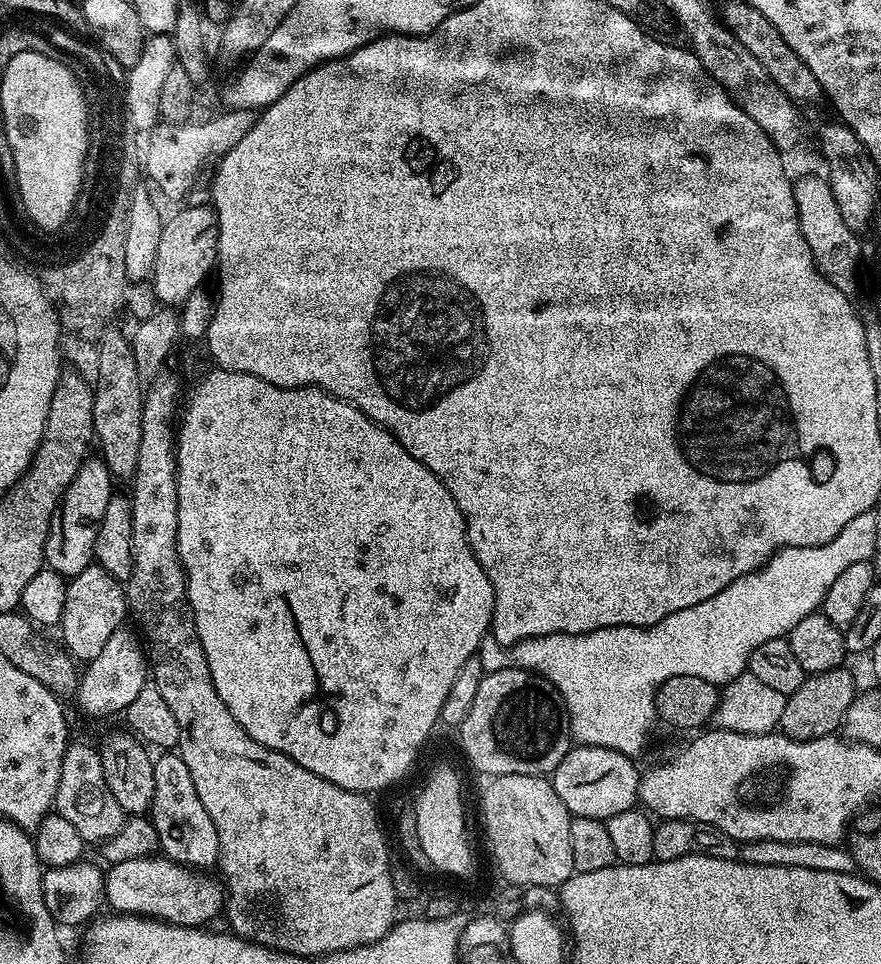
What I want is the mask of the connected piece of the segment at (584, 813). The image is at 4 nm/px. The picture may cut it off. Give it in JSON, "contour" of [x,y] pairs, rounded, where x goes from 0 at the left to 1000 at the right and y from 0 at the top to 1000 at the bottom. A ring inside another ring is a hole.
{"contour":[[[659,772],[646,776],[642,786],[624,802],[624,808],[638,836],[652,846],[674,849],[689,853],[706,840],[723,837],[726,825],[728,798],[722,798],[723,789],[706,782],[699,776],[665,774]]]}

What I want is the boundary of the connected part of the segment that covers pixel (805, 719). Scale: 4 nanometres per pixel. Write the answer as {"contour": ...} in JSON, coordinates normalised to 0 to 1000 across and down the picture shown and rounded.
{"contour":[[[955,691],[914,700],[910,712],[906,712],[906,716],[901,716],[901,720],[897,720],[891,728],[884,750],[889,762],[902,768],[923,768],[955,758],[958,742],[974,721],[972,705],[960,694],[961,692]]]}

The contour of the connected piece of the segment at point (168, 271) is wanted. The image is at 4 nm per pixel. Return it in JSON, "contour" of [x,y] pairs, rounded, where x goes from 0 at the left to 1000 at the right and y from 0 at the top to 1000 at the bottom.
{"contour":[[[235,211],[232,212],[222,212],[219,216],[209,216],[205,220],[198,221],[195,225],[192,223],[186,228],[179,263],[175,269],[174,282],[170,287],[177,302],[177,310],[183,316],[208,316],[209,312],[216,309],[216,305],[220,305],[220,301],[229,298],[233,294],[230,290],[236,285],[238,287],[242,285],[245,276],[245,260],[247,259],[247,226],[245,225],[245,217]]]}

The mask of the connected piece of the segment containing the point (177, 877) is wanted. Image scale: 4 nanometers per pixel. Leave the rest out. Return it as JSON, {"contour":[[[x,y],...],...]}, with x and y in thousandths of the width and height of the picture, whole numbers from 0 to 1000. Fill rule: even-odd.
{"contour":[[[178,886],[175,888],[162,888],[161,890],[152,890],[148,894],[134,894],[133,896],[126,897],[121,901],[120,908],[118,910],[118,932],[121,938],[121,941],[127,941],[126,945],[132,948],[144,948],[148,950],[161,950],[169,954],[183,954],[187,959],[201,959],[208,963],[226,963],[228,961],[235,960],[235,954],[241,954],[245,949],[251,949],[252,943],[257,938],[257,925],[249,916],[245,917],[241,913],[235,913],[235,908],[224,907],[217,901],[210,900],[208,896],[200,896],[196,892],[187,890],[185,887]]]}

